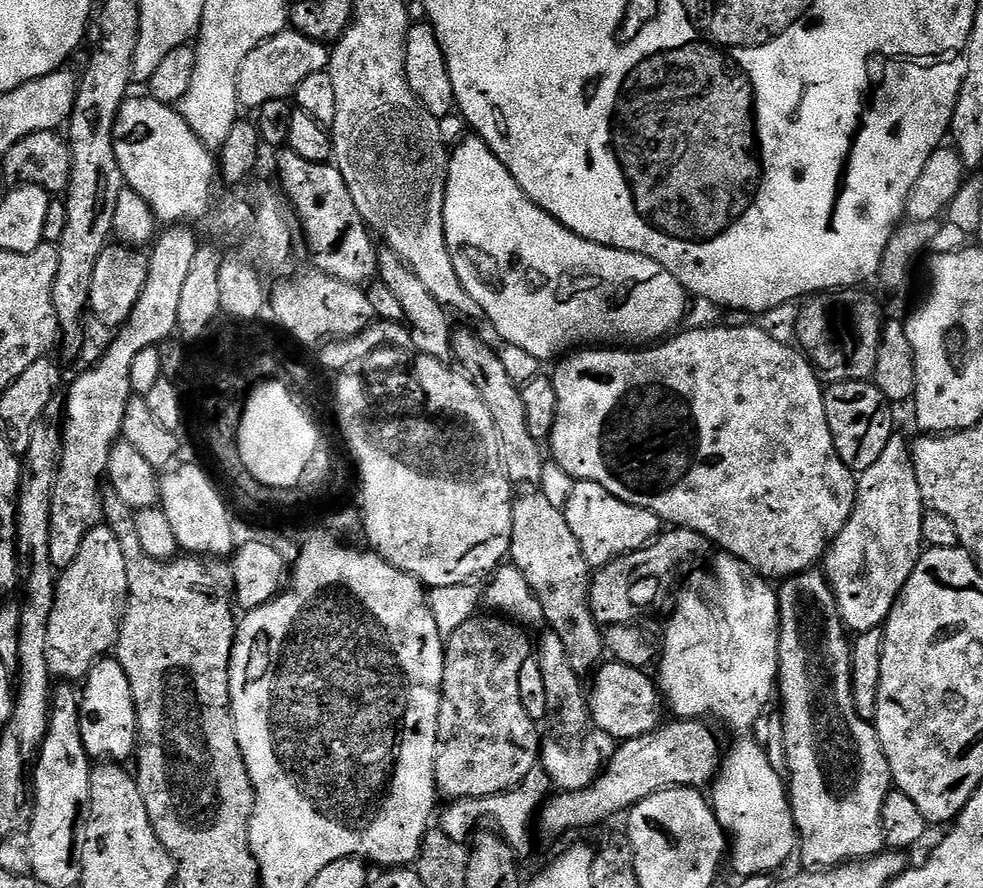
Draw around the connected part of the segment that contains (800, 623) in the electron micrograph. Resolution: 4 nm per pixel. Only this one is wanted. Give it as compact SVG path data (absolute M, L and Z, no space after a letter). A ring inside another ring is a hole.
M823 571L790 576L779 585L780 674L778 696L784 699L786 758L790 766L790 803L798 833L798 856L816 870L835 868L875 856L885 847L880 829L882 802L893 787L886 754L875 727L860 717L852 693L852 640L840 621L836 595Z

